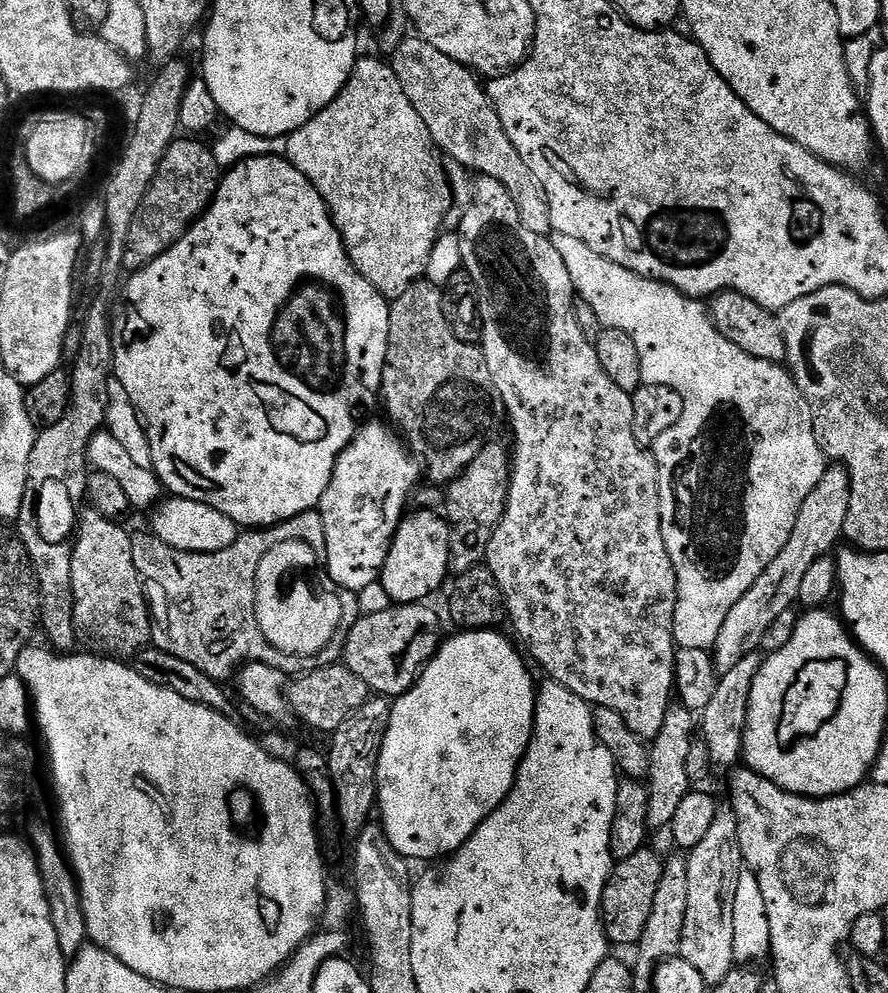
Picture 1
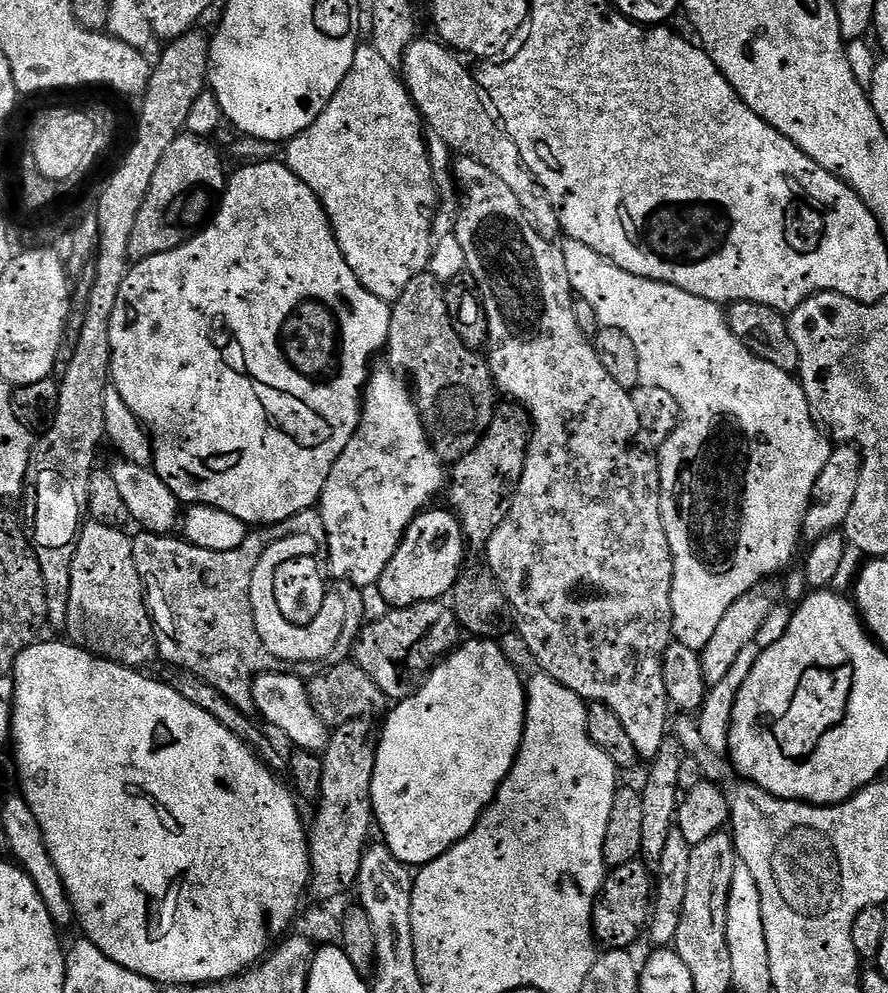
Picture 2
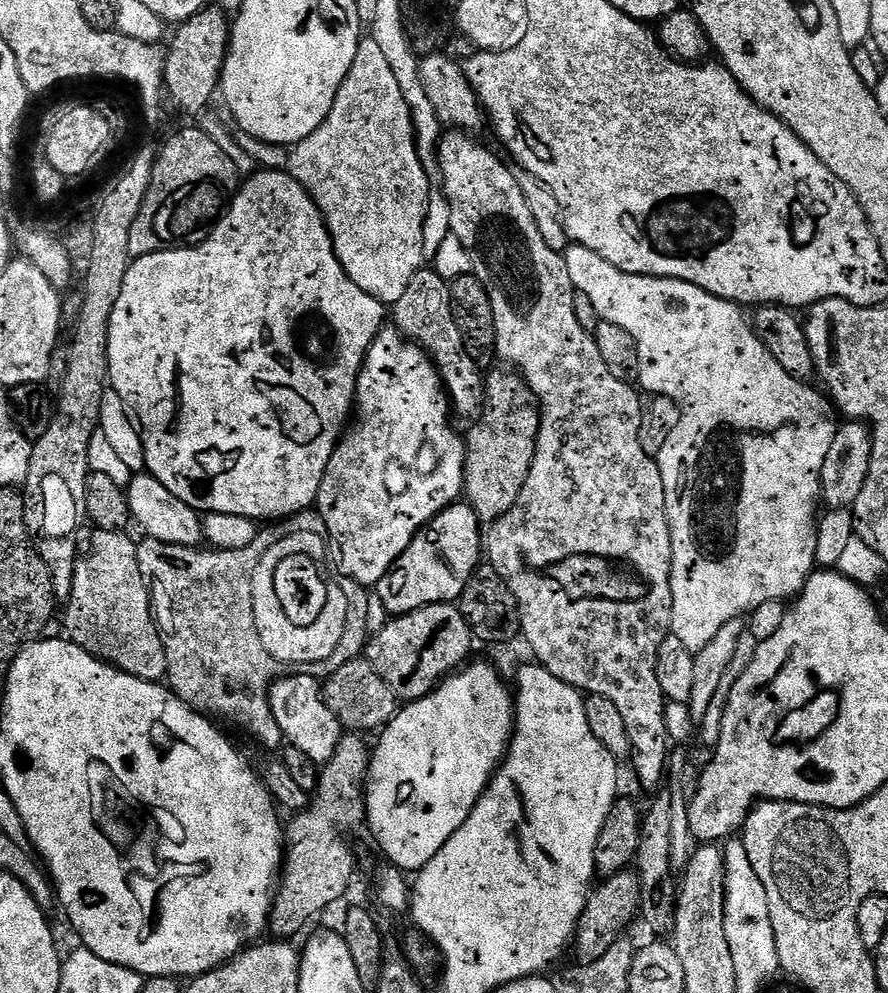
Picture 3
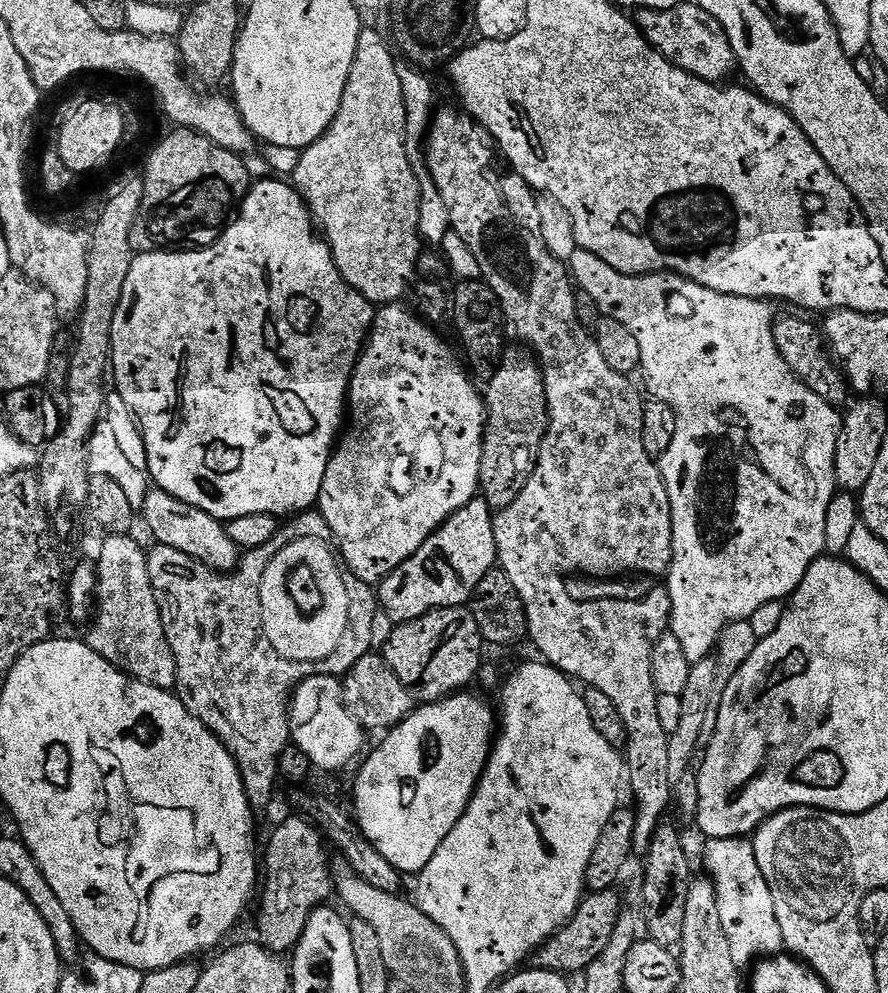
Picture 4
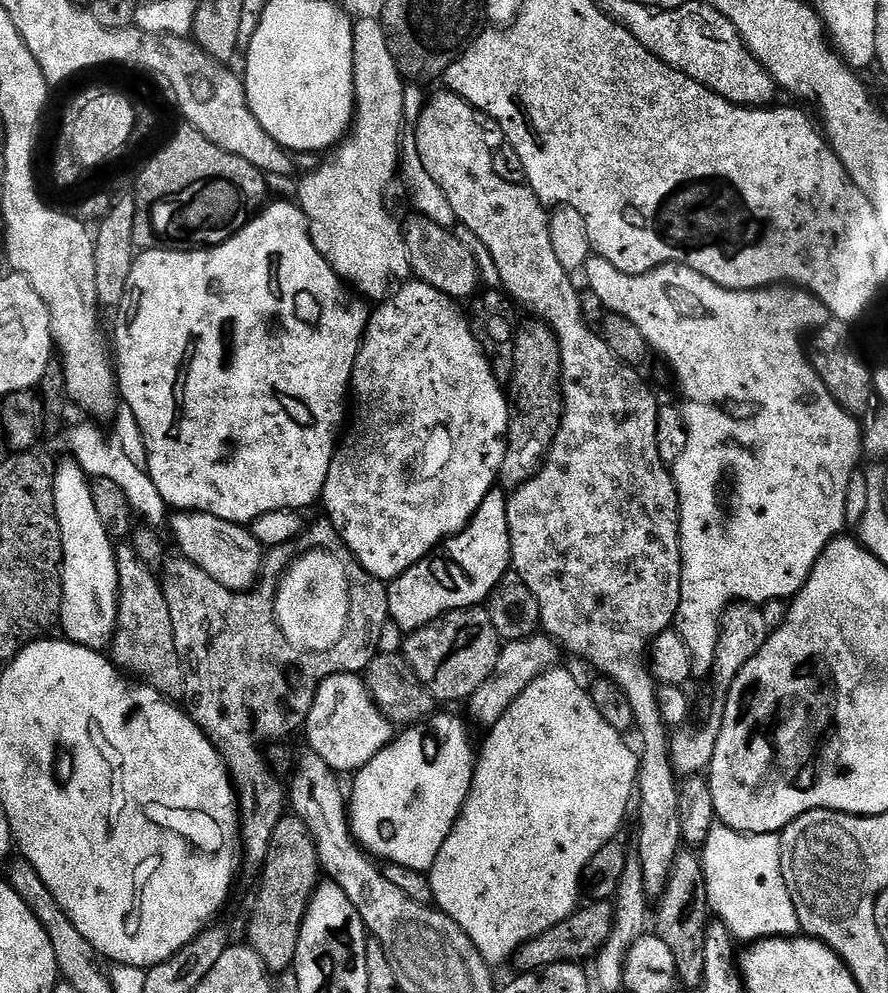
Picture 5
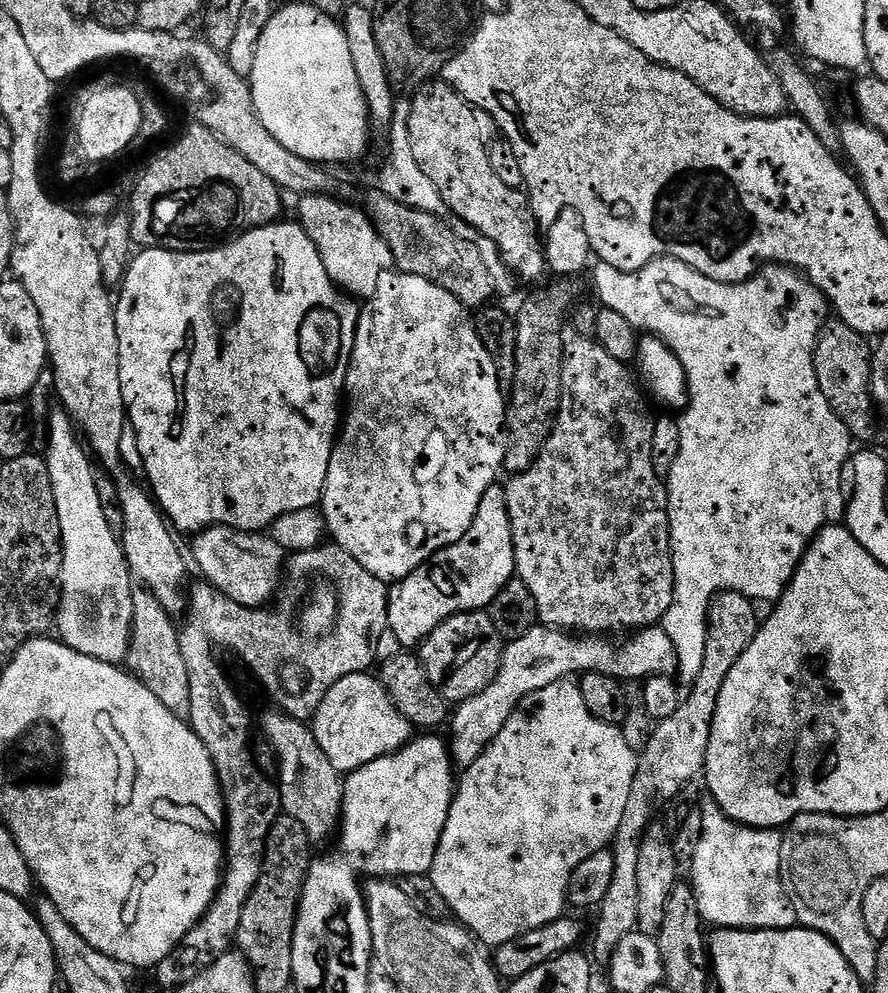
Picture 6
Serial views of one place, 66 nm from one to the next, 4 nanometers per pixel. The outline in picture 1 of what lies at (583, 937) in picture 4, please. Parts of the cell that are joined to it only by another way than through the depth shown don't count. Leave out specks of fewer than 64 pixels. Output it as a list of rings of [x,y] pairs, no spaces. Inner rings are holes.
[[[648,846],[642,847],[638,850],[638,854],[619,861],[613,867],[612,873],[608,875],[600,903],[600,915],[604,918],[604,933],[608,935],[609,945],[629,944],[629,946],[635,946],[642,938],[642,930],[646,930],[646,921],[649,920],[650,910],[654,907],[654,897],[658,891],[658,882],[662,882],[662,870],[664,869],[662,856],[651,852],[650,848]]]

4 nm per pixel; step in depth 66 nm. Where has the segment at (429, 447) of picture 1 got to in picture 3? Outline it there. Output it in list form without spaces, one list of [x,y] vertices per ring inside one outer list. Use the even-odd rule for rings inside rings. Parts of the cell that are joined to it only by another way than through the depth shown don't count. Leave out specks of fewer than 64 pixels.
[[[435,267],[419,268],[414,278],[410,278],[402,298],[398,298],[398,302],[391,305],[390,320],[407,340],[411,340],[427,352],[440,372],[440,379],[444,381],[451,407],[455,411],[457,408],[460,412],[479,413],[484,403],[486,376],[481,365],[476,364],[474,358],[470,358],[464,345],[462,330],[458,330],[458,322],[452,309],[449,281],[443,280],[436,273]]]

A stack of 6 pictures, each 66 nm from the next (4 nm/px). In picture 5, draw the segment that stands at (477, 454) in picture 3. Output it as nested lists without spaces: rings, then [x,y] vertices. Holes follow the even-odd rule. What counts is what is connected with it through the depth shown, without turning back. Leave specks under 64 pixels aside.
[[[543,322],[521,323],[517,327],[512,341],[512,358],[510,361],[510,377],[512,376],[512,389],[506,392],[510,419],[508,421],[508,435],[504,446],[504,461],[500,466],[498,480],[505,489],[515,490],[536,475],[540,470],[542,461],[548,455],[548,447],[560,429],[560,415],[564,413],[564,397],[560,390],[560,349],[556,346],[556,336],[552,329]]]

